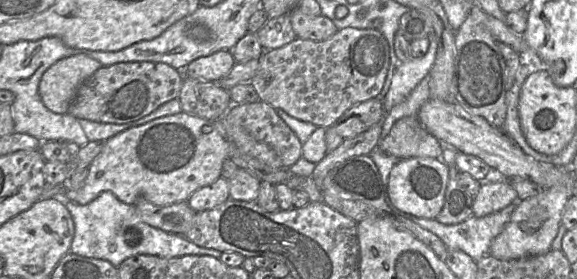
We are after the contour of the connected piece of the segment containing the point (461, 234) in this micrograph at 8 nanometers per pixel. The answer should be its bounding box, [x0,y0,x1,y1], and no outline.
[414,201,518,262]

